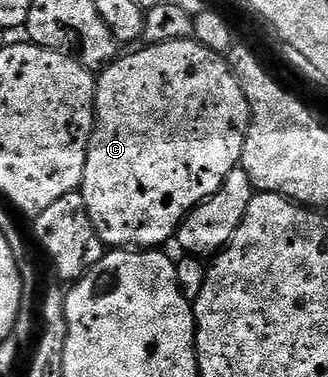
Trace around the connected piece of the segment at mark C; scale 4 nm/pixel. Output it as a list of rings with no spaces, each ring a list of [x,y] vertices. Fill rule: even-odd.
[[[178,40],[164,44],[147,44],[140,52],[131,52],[128,56],[120,55],[98,73],[95,86],[95,133],[91,136],[91,145],[87,147],[87,161],[81,191],[85,206],[89,206],[89,218],[97,226],[97,234],[104,245],[112,249],[129,248],[132,250],[155,250],[167,239],[179,231],[179,224],[203,200],[208,200],[229,178],[229,170],[240,167],[243,158],[243,147],[247,132],[251,128],[251,107],[231,71],[228,61],[218,52],[211,52],[198,40]]]

